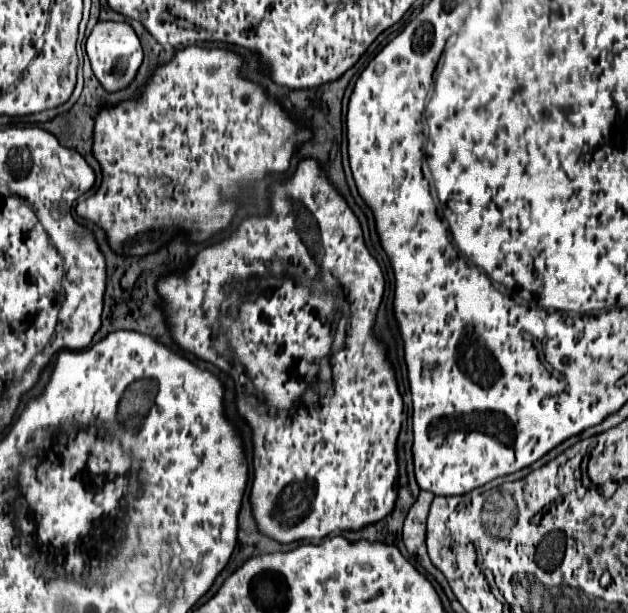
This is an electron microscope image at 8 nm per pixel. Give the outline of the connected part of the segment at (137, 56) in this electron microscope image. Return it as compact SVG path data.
M97 22L91 36L87 38L87 56L91 60L91 66L99 84L107 92L117 92L127 88L129 82L135 80L137 70L143 62L143 50L141 50L139 38L135 30L125 22Z

